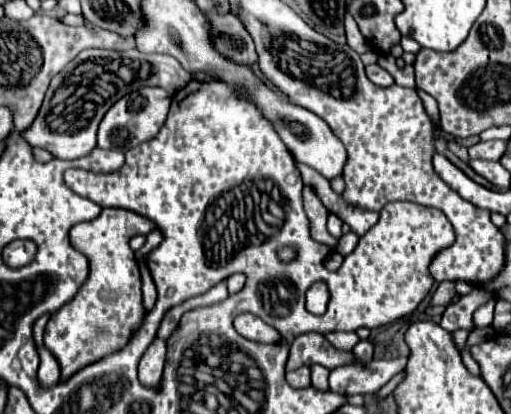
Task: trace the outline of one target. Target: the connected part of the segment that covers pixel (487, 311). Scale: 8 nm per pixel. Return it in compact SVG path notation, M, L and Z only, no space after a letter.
M489 300L487 304L483 304L481 308L477 308L473 312L473 330L481 328L481 326L491 326L491 322L493 322L493 306L495 306L495 300Z

